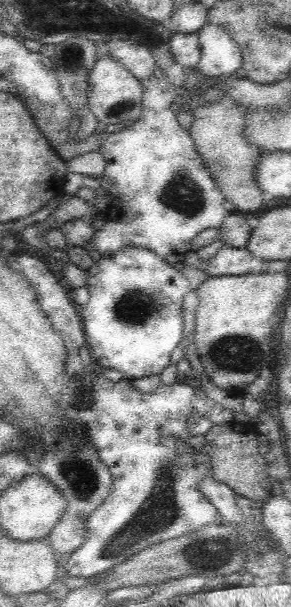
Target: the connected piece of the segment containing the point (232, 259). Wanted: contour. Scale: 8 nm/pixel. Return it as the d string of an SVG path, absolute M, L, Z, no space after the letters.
M223 245L212 258L207 261L206 269L208 276L242 275L260 273L267 270L267 262L252 255L247 248L235 248Z

